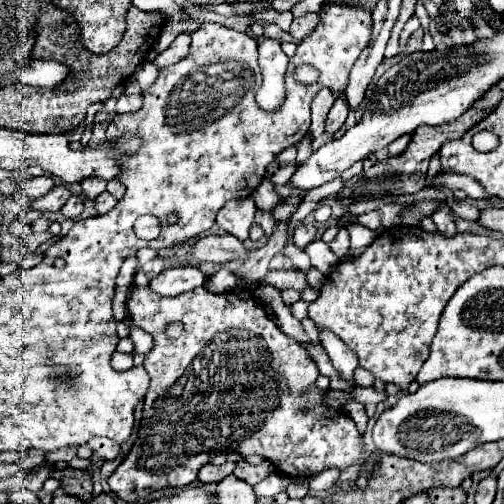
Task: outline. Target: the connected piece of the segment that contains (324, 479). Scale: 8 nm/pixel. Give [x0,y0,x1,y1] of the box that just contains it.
[309,468,339,490]

